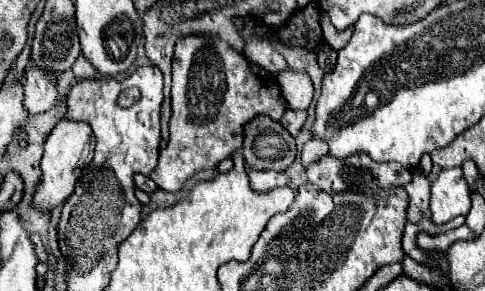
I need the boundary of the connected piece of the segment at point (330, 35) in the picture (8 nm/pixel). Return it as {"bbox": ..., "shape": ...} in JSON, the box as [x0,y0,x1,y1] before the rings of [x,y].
{"bbox":[322,18,352,50],"shape":[[[322,18],[322,34],[324,34],[324,40],[326,40],[334,50],[340,50],[340,48],[346,46],[346,42],[350,40],[350,36],[352,36],[352,26],[350,26],[348,30],[344,30],[344,32],[336,32],[334,26],[332,26],[326,18]]]}

